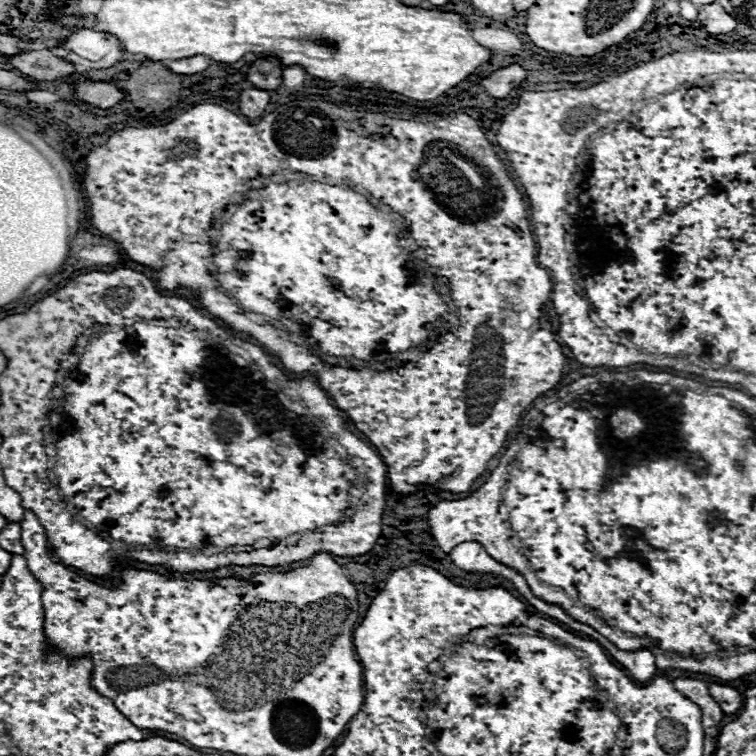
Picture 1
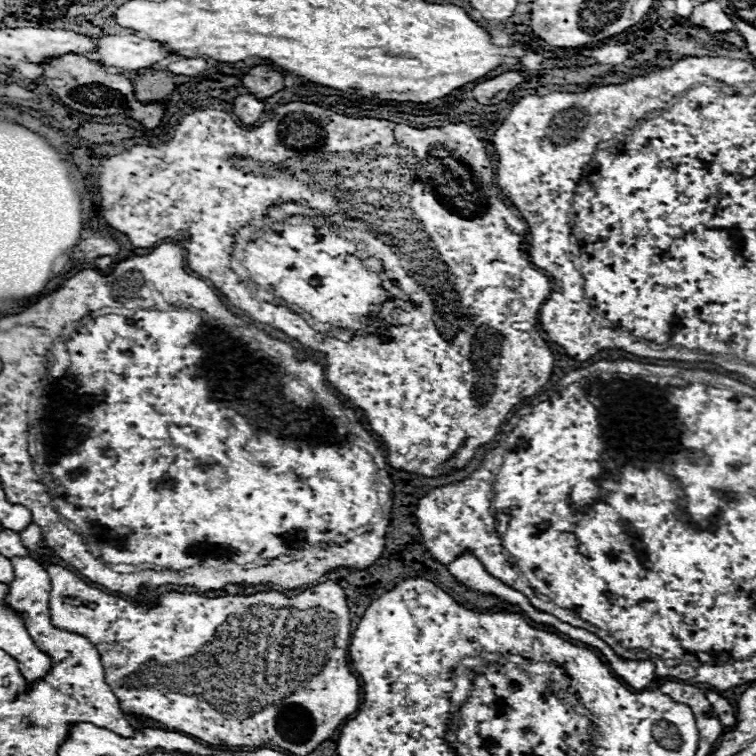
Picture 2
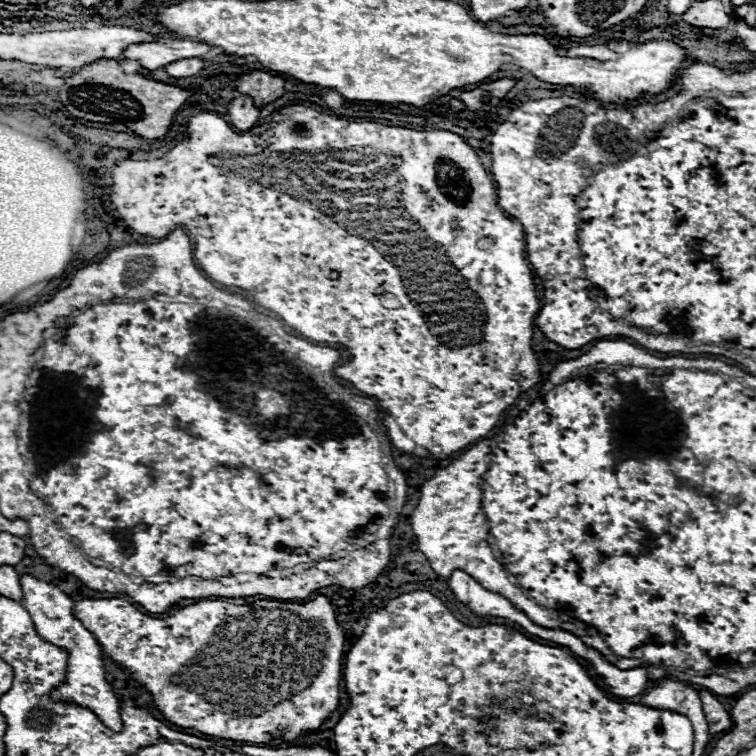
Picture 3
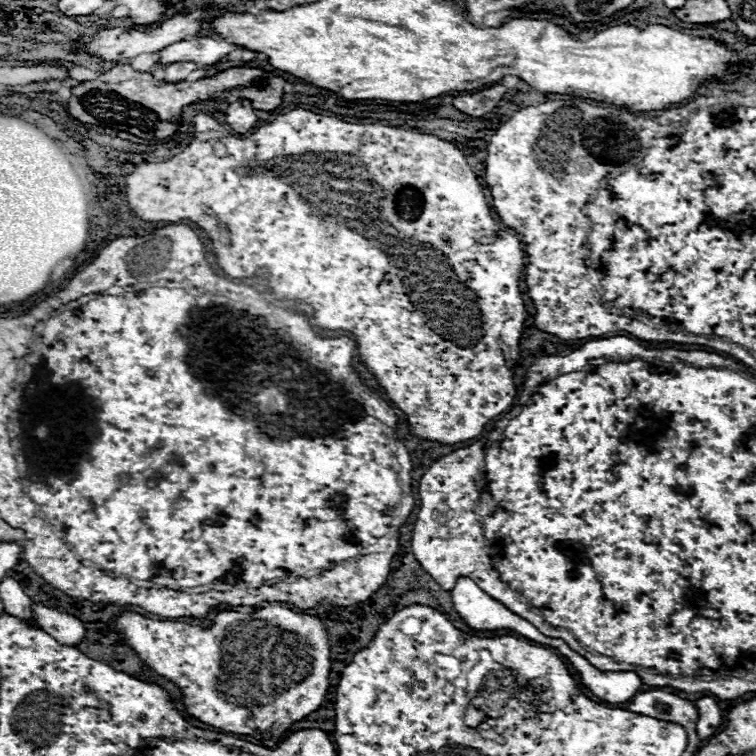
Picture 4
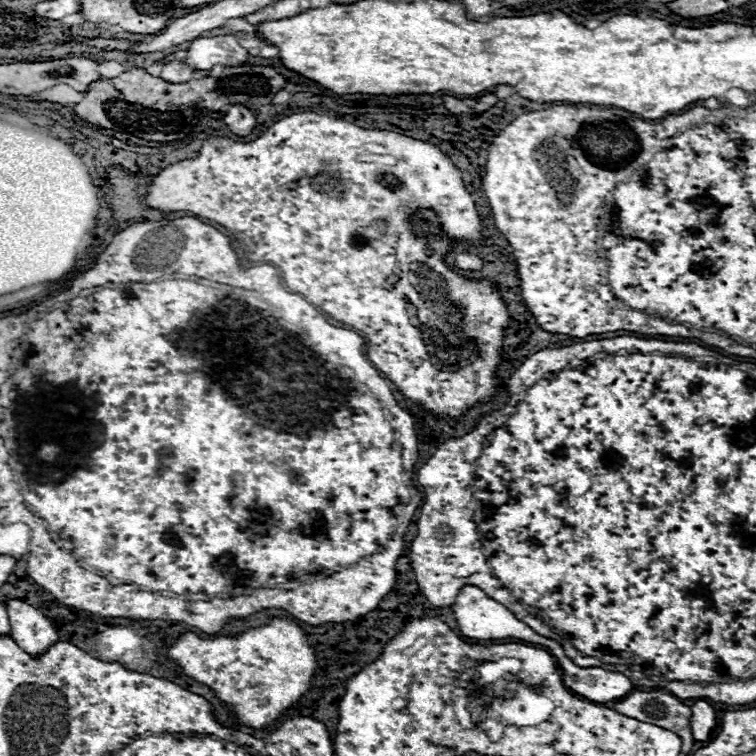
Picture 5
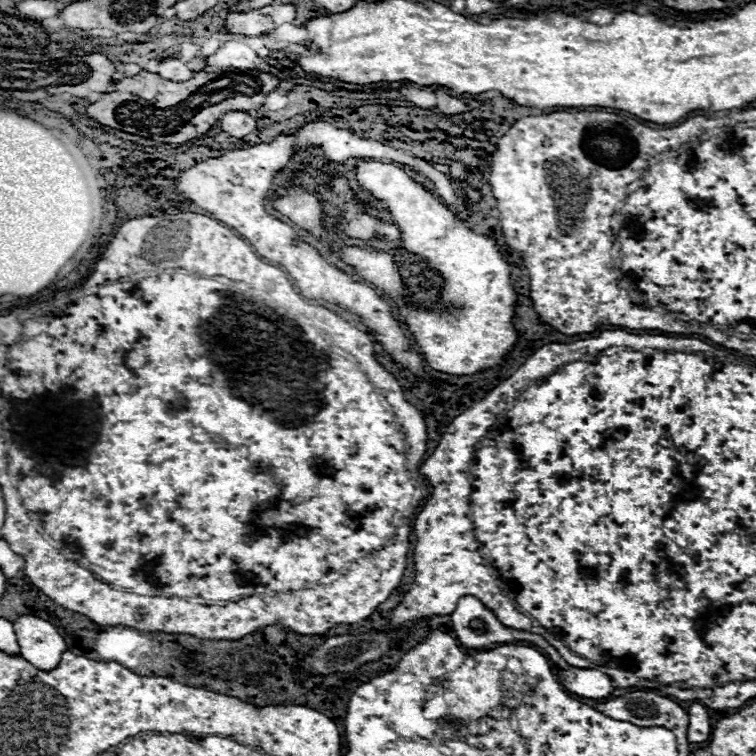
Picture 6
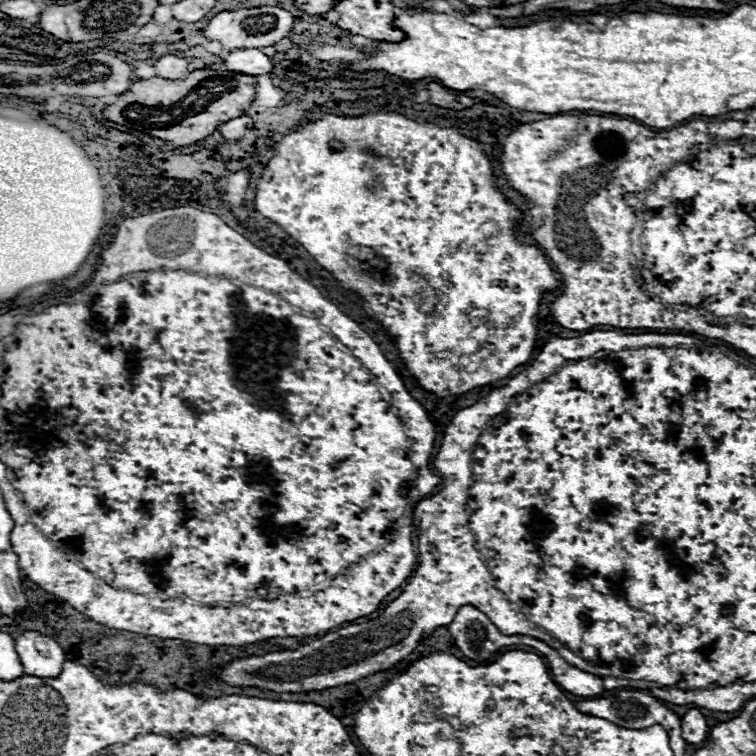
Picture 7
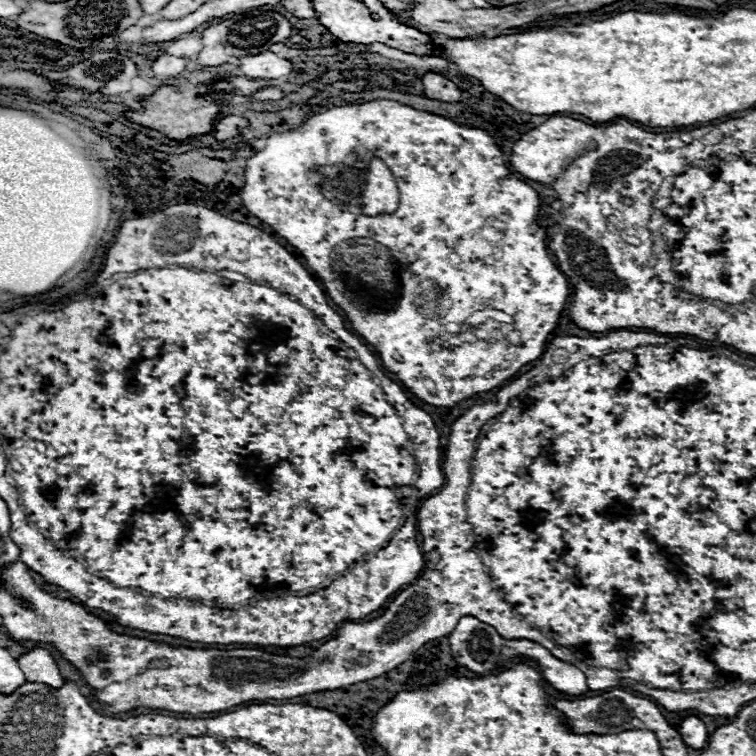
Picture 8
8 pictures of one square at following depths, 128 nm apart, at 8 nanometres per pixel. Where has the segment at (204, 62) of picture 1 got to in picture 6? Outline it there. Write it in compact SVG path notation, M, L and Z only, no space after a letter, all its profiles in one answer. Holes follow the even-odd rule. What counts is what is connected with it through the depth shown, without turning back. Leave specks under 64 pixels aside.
M178 58L162 60L158 66L158 74L166 76L168 80L174 80L174 82L186 82L192 78L192 70Z

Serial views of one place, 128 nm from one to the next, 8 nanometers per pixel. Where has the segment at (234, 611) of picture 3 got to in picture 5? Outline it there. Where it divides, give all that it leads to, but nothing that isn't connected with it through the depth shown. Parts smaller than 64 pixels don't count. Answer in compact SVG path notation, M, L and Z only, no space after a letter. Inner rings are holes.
M280 616L236 638L224 634L214 640L202 640L186 632L176 644L168 646L168 656L188 676L210 686L224 704L232 706L236 722L256 730L264 730L266 724L288 712L288 708L308 692L316 670L314 648L306 642L302 628Z

